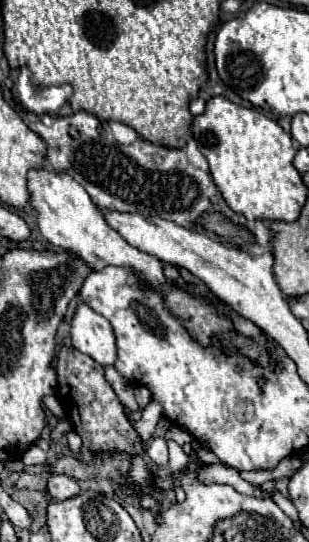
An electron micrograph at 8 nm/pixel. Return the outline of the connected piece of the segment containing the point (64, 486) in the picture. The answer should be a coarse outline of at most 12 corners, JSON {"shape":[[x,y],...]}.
{"shape":[[48,476],[48,494],[68,500],[82,490],[70,476]]}

